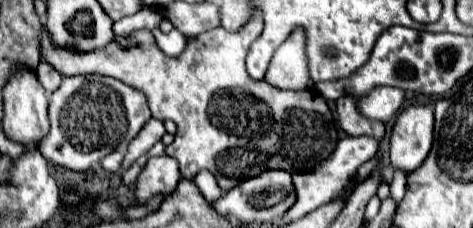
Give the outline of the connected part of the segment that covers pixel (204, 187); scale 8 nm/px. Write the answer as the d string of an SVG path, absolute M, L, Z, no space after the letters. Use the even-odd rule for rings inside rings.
M201 171L197 177L195 177L195 185L199 187L199 191L203 193L203 197L213 203L215 199L219 199L223 195L223 191L219 189L215 177L209 173L209 171Z

